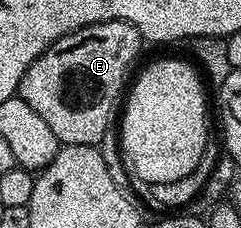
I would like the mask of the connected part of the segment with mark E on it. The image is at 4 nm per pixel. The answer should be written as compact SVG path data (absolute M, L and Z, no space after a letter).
M98 22L69 32L61 36L61 40L53 43L45 53L37 56L33 64L29 64L19 85L18 97L23 98L25 104L29 104L29 108L33 108L33 112L37 112L41 120L45 120L45 124L49 124L53 136L57 136L60 144L99 146L111 126L111 121L112 126L116 121L117 111L125 94L125 83L128 81L127 69L134 64L135 57L139 54L139 42L141 43L139 29L129 22Z

